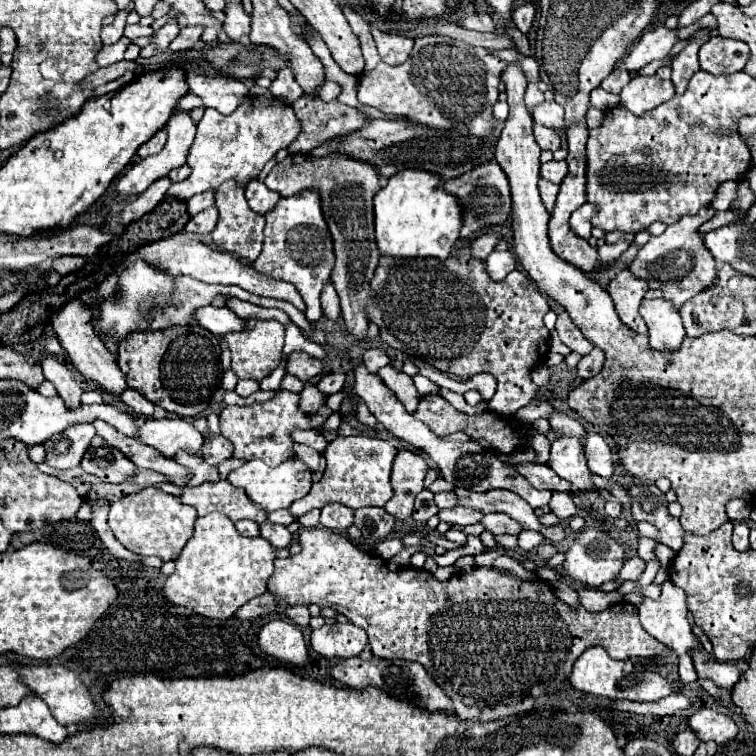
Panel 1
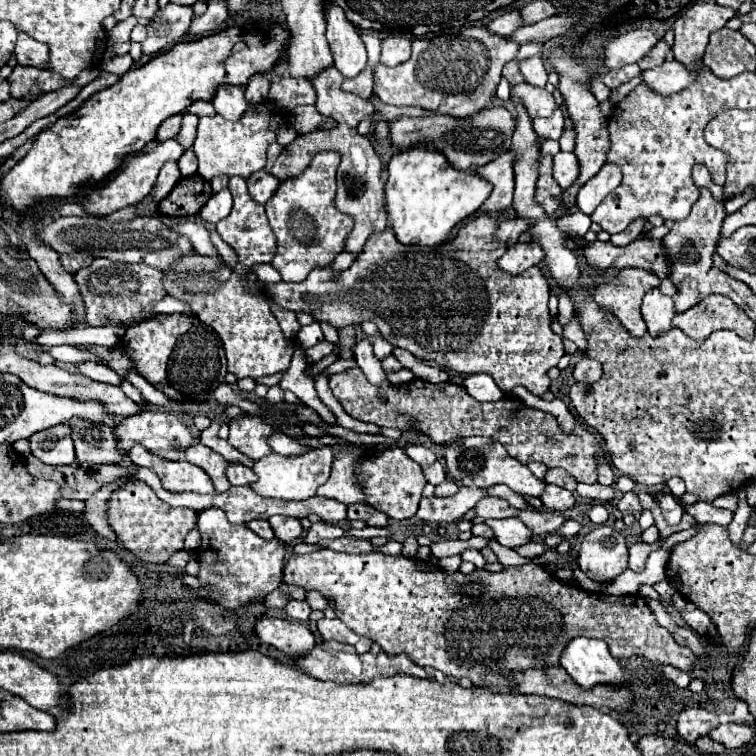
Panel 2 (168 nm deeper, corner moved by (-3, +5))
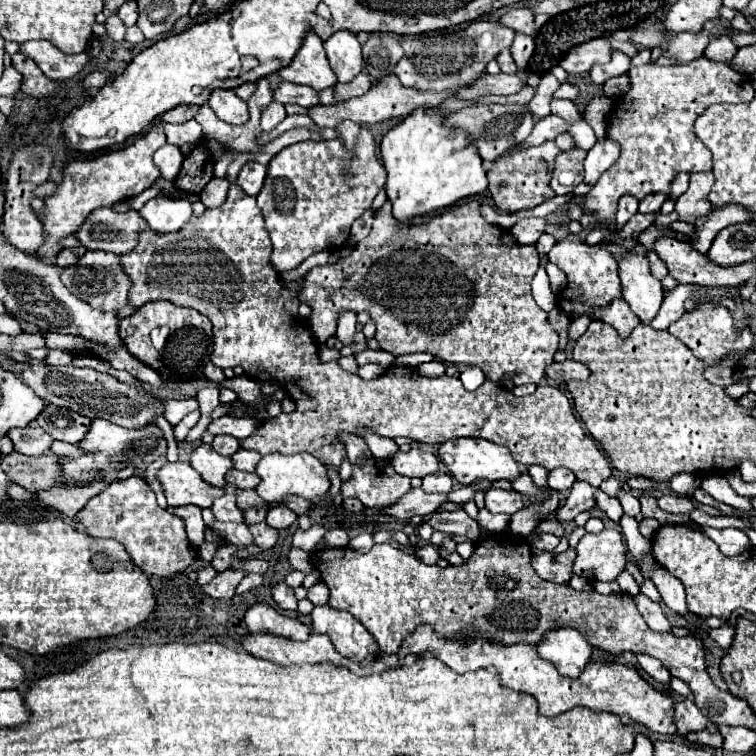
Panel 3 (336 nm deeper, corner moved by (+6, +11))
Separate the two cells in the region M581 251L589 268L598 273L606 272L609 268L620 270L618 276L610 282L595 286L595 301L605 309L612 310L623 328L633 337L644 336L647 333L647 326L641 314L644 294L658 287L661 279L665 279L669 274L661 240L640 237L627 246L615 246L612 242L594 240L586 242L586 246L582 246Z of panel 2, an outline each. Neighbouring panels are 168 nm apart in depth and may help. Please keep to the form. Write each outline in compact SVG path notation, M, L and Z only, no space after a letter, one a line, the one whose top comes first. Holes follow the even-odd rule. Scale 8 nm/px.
M640 237L627 246L615 246L612 242L594 240L581 248L590 269L598 273L609 268L642 268L665 279L669 274L661 240Z
M621 268L610 282L595 286L595 301L619 318L633 337L644 336L647 326L641 314L644 294L659 286L661 279L642 268Z

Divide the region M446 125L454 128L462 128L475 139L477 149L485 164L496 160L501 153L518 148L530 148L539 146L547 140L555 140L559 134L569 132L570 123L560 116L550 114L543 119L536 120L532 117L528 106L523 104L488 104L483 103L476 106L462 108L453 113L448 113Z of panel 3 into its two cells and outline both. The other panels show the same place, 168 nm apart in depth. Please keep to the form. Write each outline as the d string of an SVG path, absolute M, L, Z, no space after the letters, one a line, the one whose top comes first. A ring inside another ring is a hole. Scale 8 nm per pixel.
M483 103L476 106L462 108L453 113L448 113L446 125L454 128L462 128L475 139L477 149L485 164L490 164L496 160L501 153L513 150L513 146L523 141L531 135L536 119L532 117L528 106L523 104L488 104Z
M550 114L543 119L536 120L531 135L523 143L514 145L513 150L539 146L539 144L543 144L547 140L555 140L559 134L568 133L569 129L570 123L563 120L560 116Z

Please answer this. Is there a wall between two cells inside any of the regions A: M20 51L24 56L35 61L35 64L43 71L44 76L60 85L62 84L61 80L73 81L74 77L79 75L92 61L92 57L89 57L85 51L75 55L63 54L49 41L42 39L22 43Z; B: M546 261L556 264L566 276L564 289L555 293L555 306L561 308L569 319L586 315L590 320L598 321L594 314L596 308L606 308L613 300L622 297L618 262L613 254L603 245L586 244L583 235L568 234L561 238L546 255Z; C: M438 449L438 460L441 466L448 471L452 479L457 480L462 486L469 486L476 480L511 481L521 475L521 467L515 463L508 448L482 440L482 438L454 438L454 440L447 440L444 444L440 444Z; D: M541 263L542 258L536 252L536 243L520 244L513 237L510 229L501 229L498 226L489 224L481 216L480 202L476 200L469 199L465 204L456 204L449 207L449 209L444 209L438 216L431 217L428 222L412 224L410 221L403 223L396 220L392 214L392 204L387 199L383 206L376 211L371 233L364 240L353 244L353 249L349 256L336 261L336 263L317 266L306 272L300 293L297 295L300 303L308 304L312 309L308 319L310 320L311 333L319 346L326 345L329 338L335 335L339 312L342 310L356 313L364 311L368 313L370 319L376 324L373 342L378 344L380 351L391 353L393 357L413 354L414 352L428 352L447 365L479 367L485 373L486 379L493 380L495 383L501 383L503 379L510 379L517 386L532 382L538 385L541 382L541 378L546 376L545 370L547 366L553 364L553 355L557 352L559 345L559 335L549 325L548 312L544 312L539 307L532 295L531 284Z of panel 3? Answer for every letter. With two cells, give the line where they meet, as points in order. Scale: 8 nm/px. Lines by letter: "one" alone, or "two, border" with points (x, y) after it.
A: one
B: one
C: one
D: one

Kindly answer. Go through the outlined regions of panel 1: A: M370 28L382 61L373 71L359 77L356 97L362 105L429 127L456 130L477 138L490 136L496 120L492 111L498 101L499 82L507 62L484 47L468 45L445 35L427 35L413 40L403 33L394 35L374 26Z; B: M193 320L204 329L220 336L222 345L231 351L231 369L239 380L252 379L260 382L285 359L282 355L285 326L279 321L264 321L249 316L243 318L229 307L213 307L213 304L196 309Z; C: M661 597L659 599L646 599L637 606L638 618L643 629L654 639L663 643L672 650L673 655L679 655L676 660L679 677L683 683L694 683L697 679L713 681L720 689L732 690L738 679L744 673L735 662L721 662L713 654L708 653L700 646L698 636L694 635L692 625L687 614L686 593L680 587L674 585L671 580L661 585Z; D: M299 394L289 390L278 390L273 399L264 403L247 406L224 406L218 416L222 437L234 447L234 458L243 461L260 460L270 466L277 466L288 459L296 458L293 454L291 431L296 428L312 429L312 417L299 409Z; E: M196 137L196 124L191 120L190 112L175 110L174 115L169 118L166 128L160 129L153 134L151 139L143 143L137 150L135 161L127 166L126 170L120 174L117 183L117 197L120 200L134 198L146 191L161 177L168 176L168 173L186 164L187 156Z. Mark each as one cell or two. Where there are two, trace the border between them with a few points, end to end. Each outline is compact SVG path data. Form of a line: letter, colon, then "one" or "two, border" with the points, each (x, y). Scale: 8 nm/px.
A: two, border (414, 40), (410, 53), (401, 64), (392, 65), (382, 61)
B: two, border (245, 318), (245, 324), (242, 329), (225, 332), (220, 336)
C: two, border (700, 647), (694, 648), (689, 653), (698, 677)
D: one
E: two, border (166, 128), (167, 134), (163, 146), (157, 152), (137, 160)

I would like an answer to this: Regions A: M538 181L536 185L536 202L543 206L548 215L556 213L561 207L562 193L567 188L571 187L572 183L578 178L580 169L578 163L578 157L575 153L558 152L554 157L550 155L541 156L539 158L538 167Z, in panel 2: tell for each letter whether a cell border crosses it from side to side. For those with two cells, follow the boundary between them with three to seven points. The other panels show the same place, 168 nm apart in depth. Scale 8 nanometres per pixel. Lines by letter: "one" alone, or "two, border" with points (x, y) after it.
A: two, border (553, 157), (552, 177), (562, 191)

